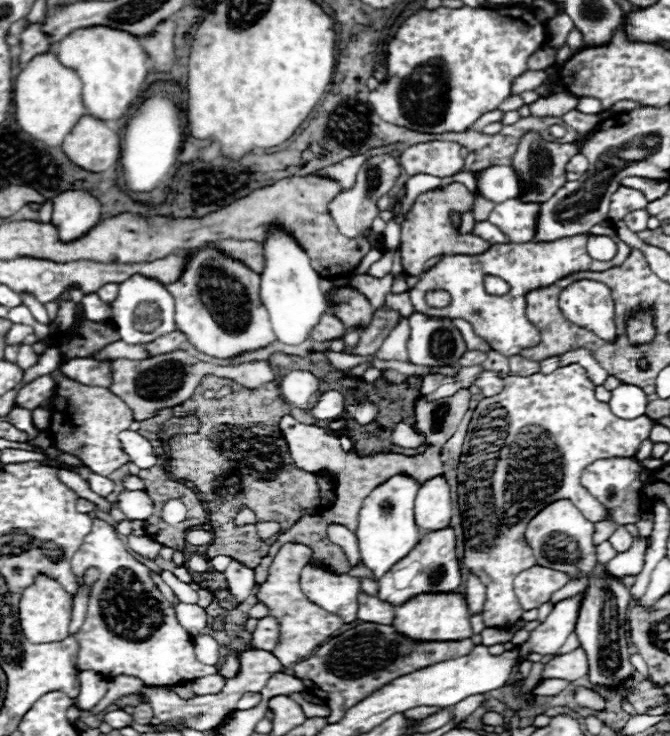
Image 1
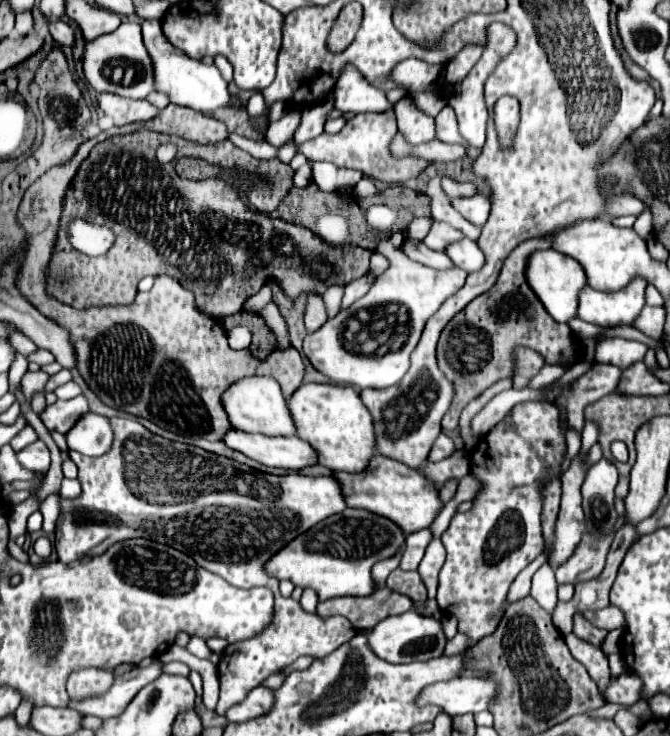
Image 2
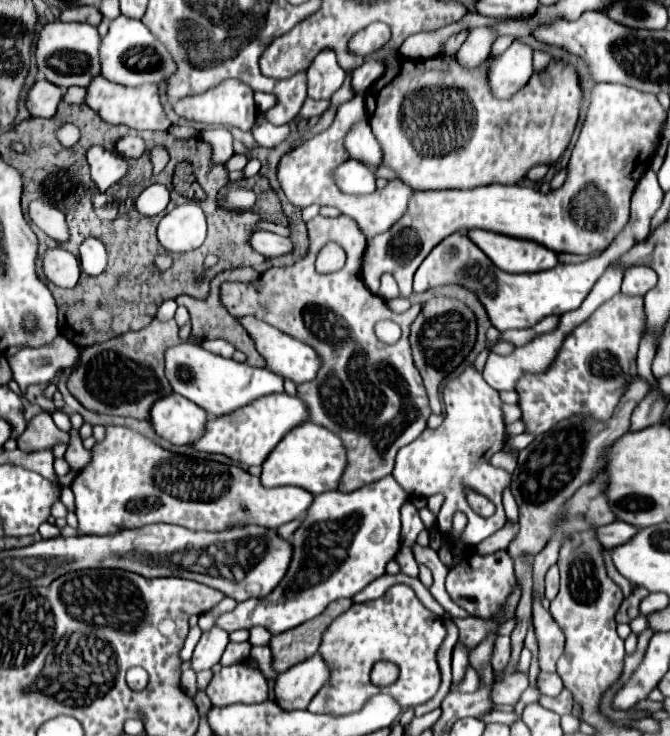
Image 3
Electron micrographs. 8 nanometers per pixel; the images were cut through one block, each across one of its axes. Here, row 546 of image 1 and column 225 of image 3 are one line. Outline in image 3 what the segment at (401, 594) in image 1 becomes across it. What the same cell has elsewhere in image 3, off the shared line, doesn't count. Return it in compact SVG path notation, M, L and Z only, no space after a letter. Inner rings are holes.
M286 392L270 394L270 396L262 396L262 400L254 400L254 404L246 404L246 408L238 408L238 412L232 412L230 416L210 418L206 422L206 432L202 434L202 438L198 438L192 444L192 448L200 452L224 454L240 464L254 466L266 460L266 456L284 438L288 430L292 430L294 426L306 420L308 420L308 410L298 396L288 396Z

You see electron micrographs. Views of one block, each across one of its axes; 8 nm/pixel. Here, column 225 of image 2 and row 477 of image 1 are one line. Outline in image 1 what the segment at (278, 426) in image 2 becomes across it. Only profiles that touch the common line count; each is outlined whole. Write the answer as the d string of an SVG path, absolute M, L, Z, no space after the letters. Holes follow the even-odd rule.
M392 476L378 488L370 492L360 510L356 538L362 562L368 570L372 570L374 578L382 578L398 560L408 556L408 552L420 542L422 532L414 524L414 500L420 484L416 484L408 476Z

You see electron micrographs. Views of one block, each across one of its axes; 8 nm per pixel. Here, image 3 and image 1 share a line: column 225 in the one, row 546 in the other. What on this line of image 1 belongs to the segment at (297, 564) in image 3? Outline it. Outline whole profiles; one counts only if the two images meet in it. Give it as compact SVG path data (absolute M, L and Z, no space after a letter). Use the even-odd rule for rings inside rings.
M618 526L616 532L610 536L610 544L618 550L618 552L624 552L630 548L632 544L632 534L624 528L624 526Z

